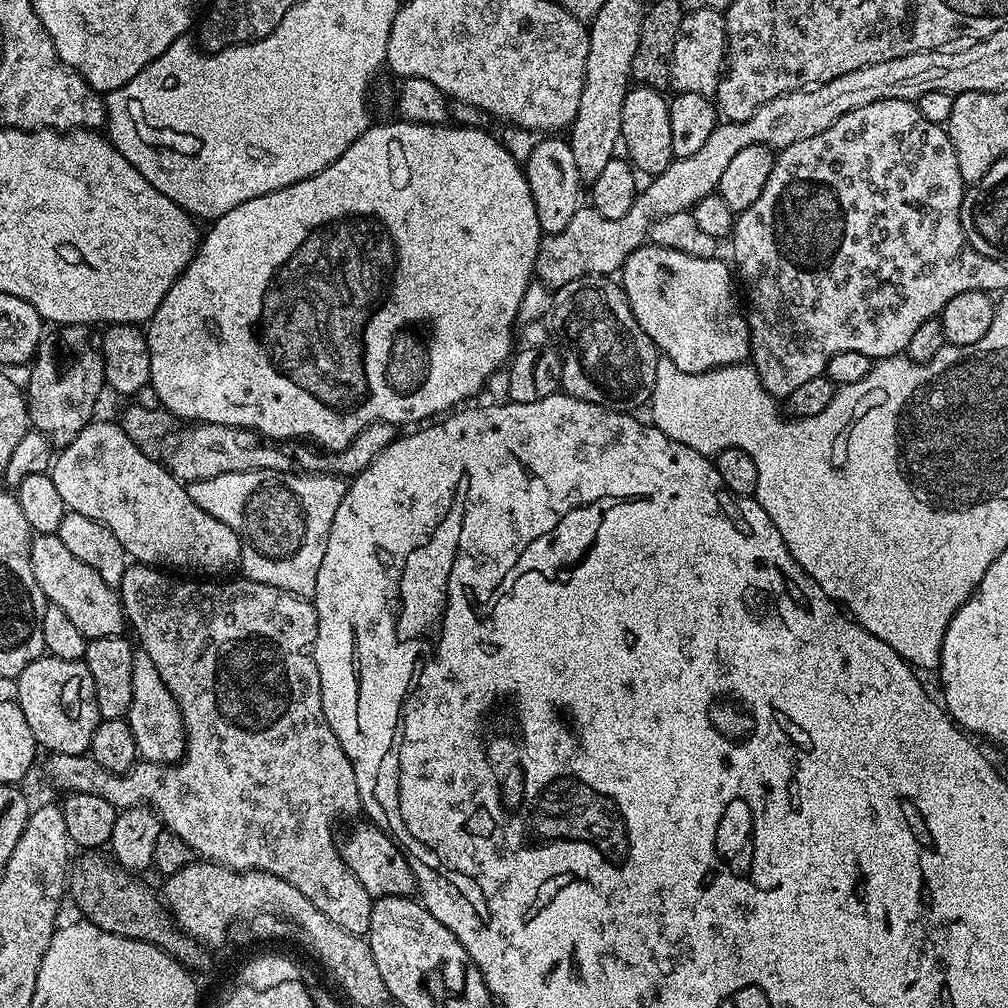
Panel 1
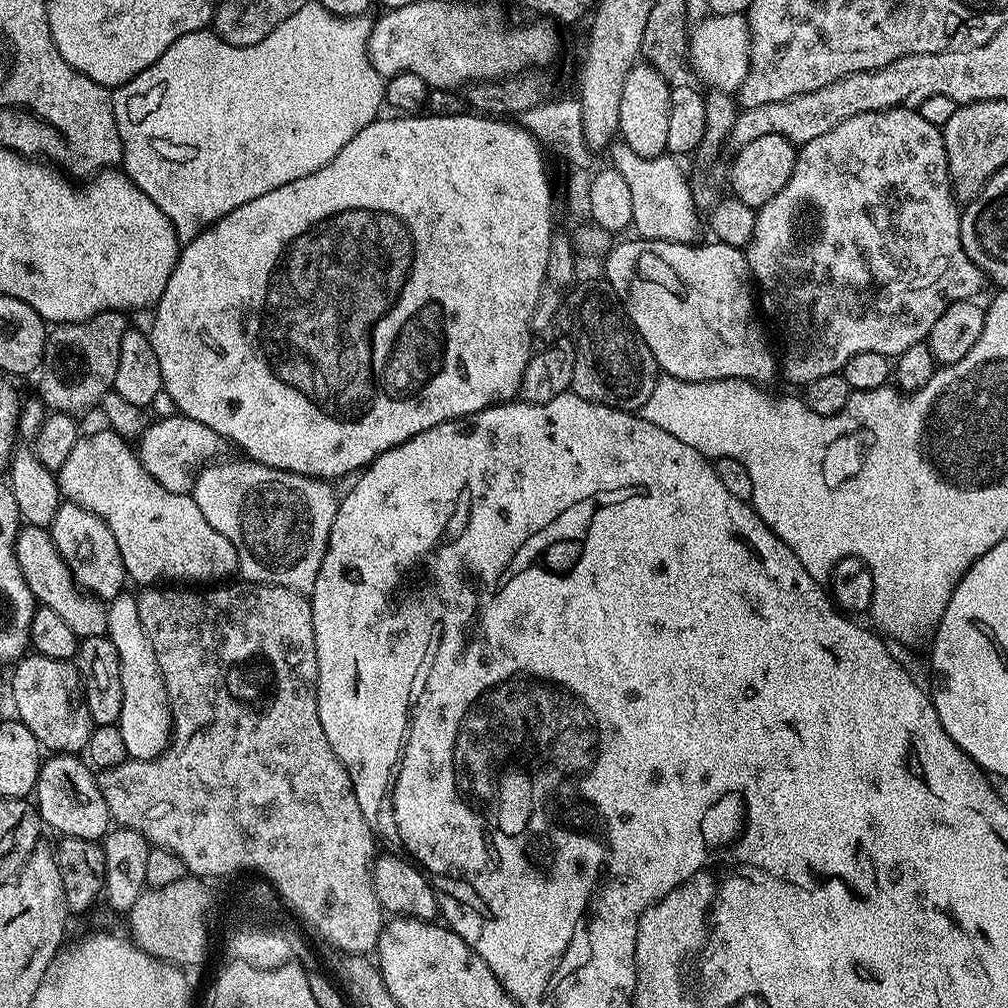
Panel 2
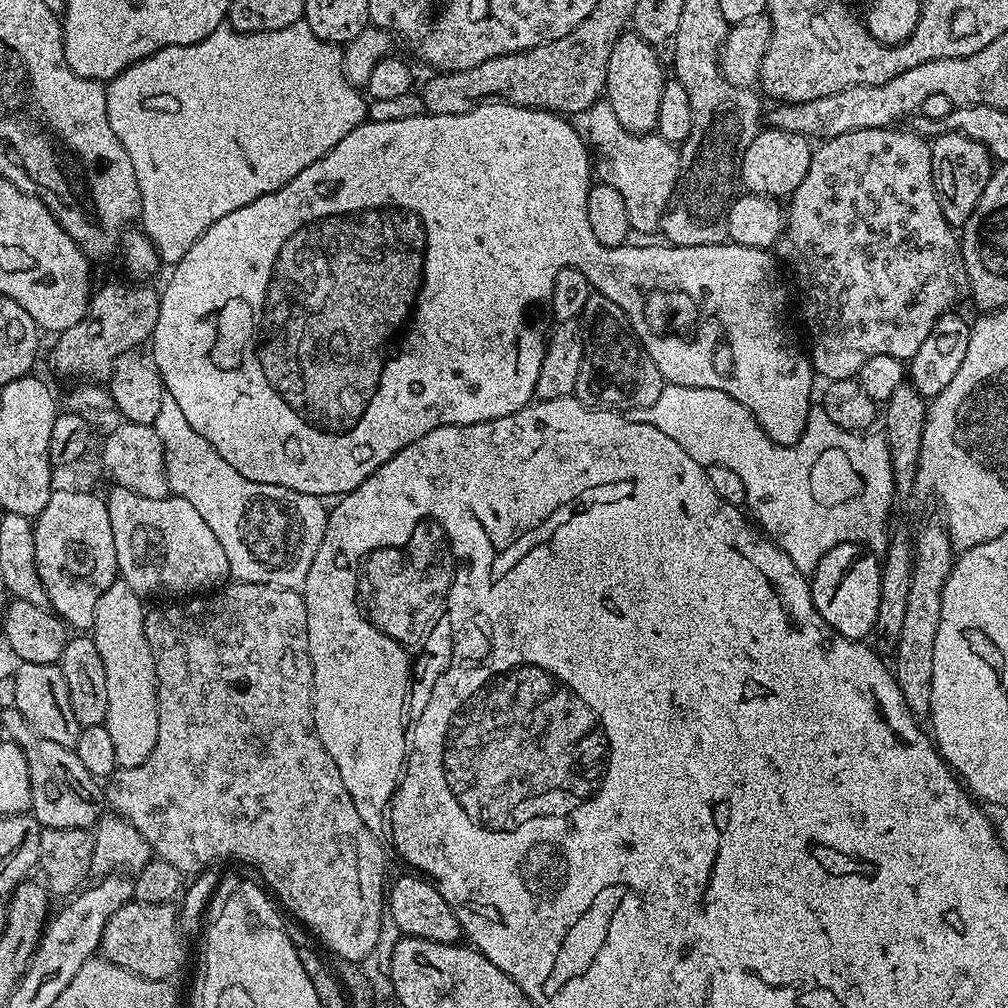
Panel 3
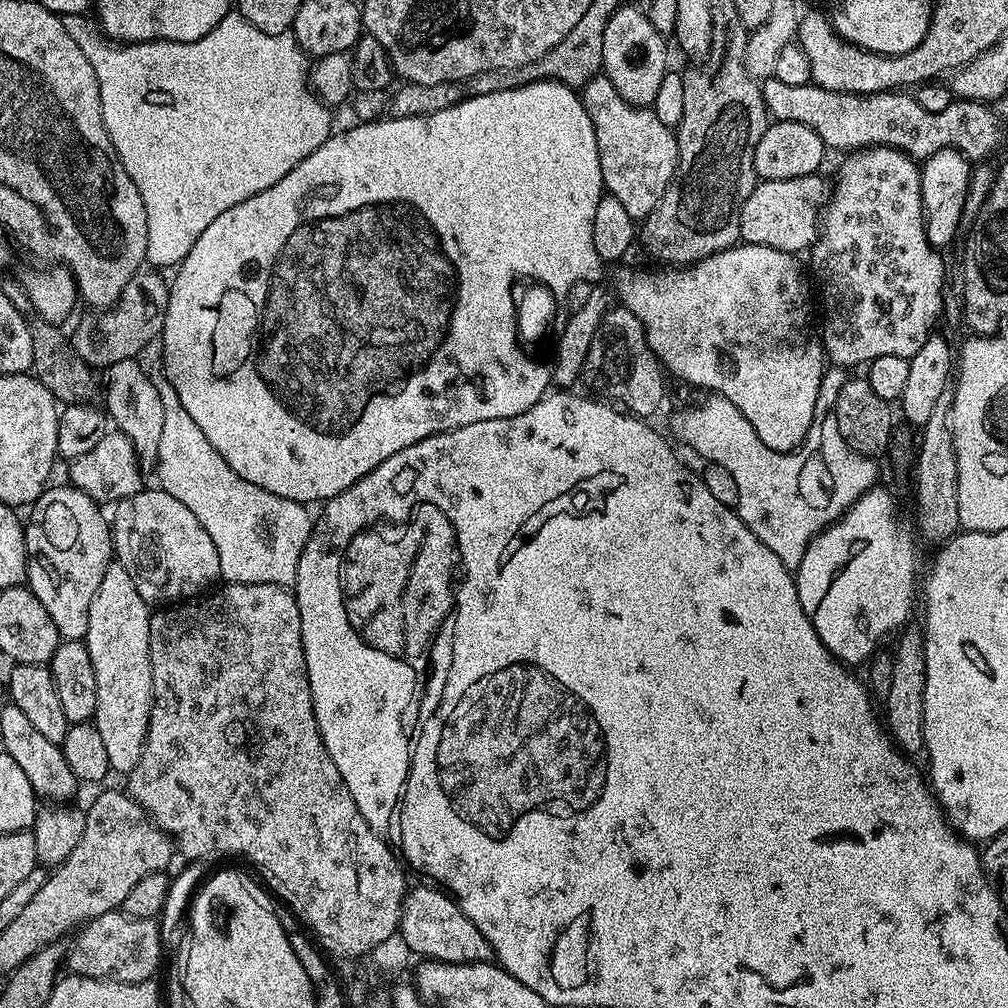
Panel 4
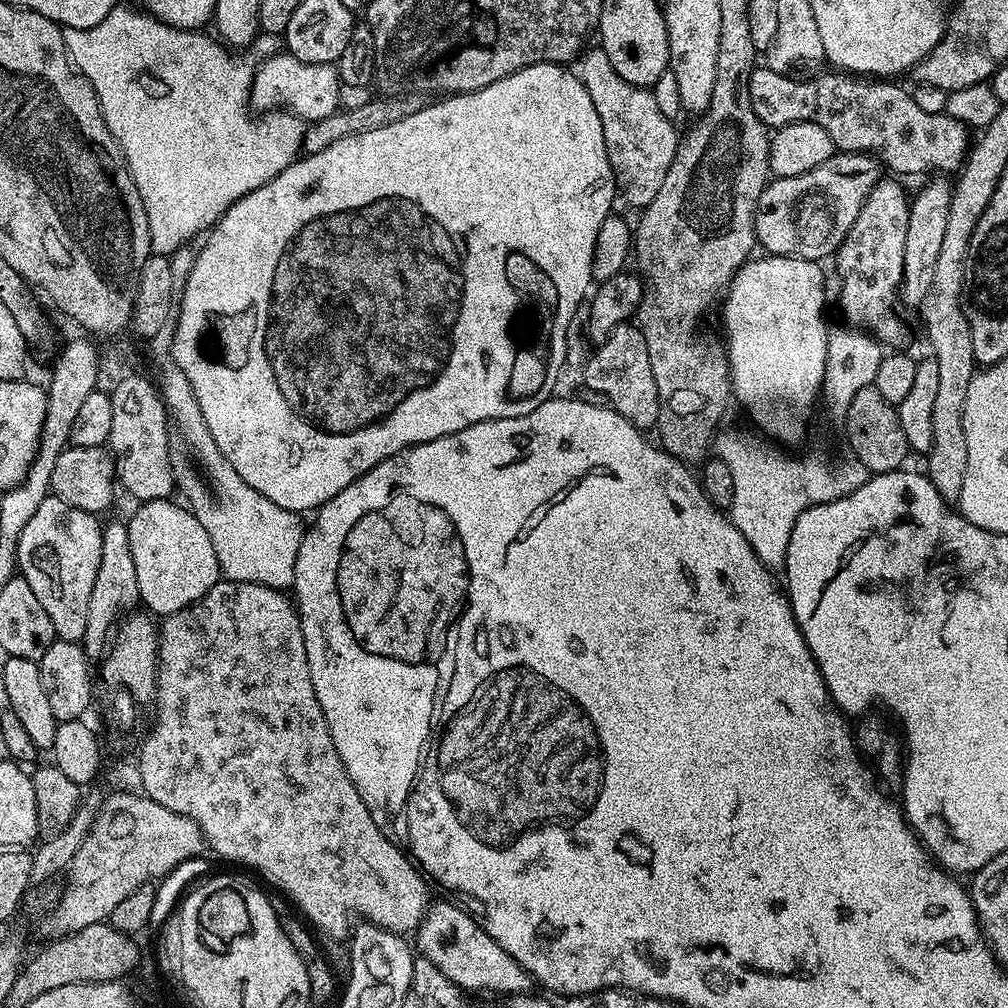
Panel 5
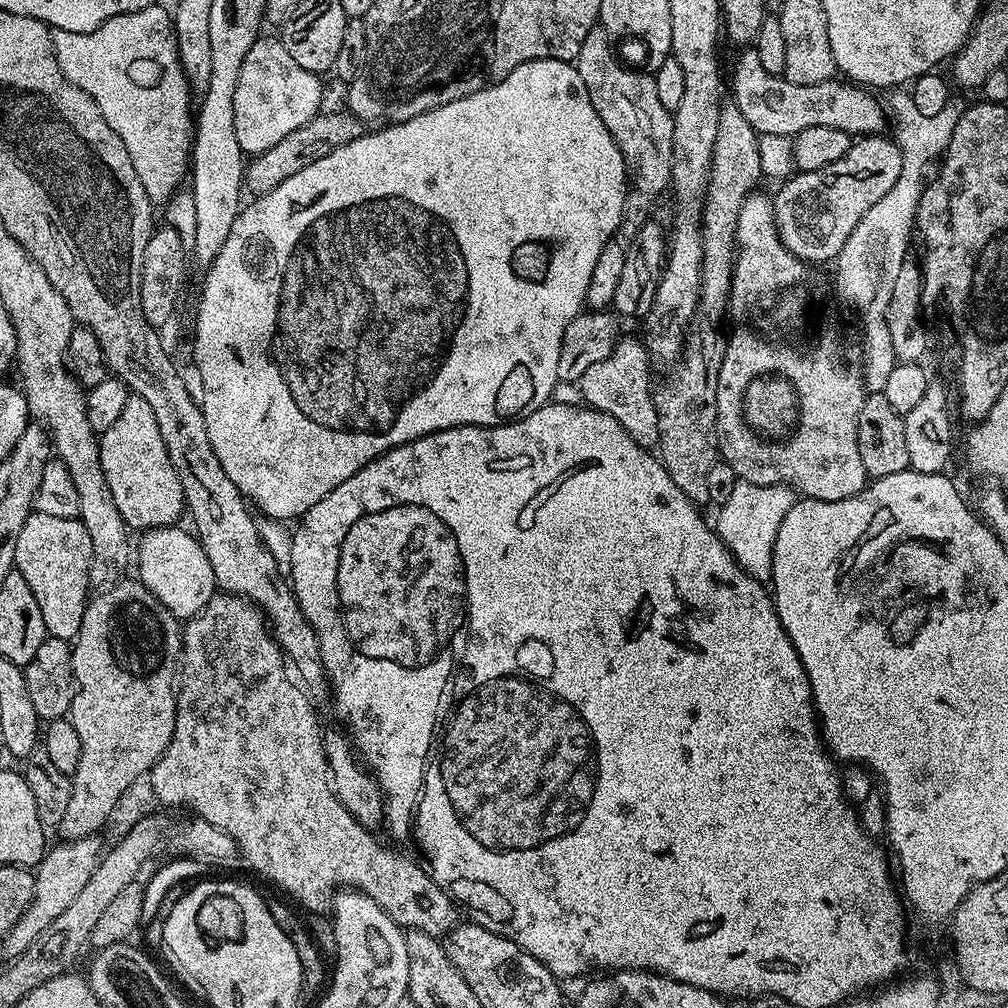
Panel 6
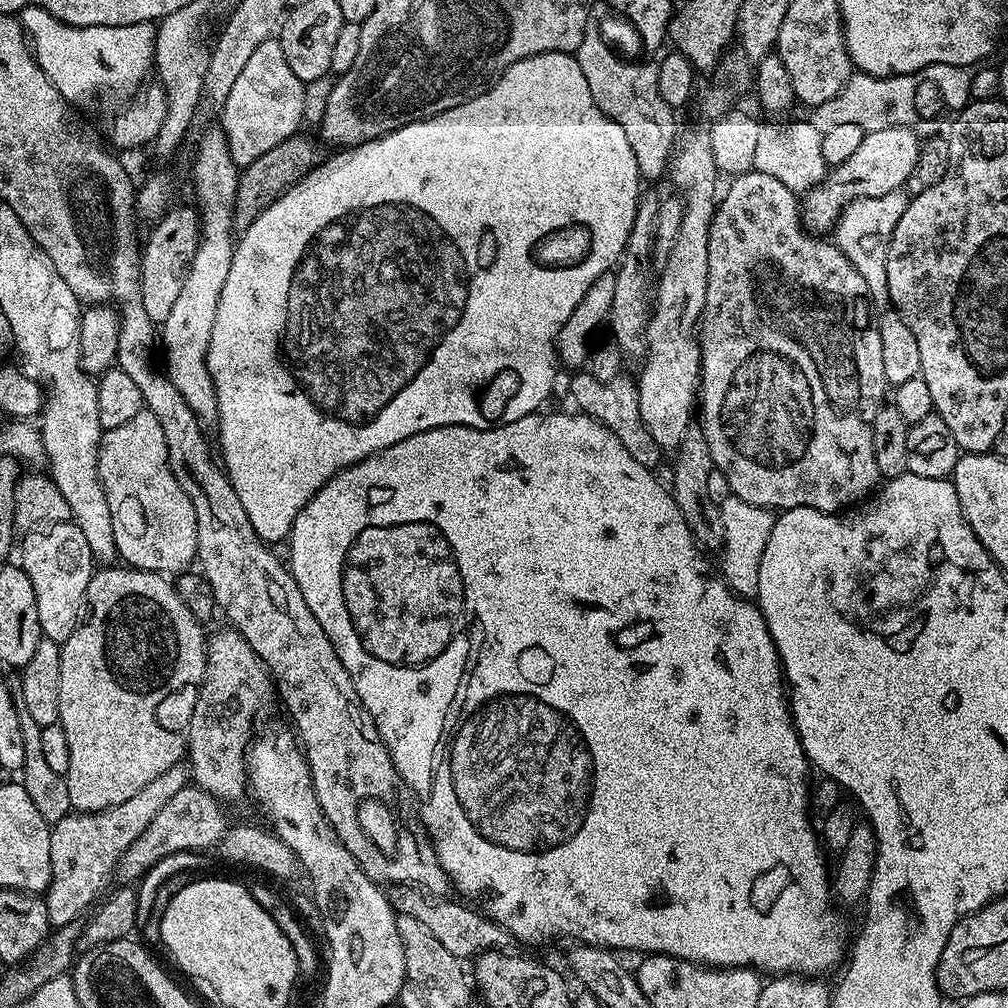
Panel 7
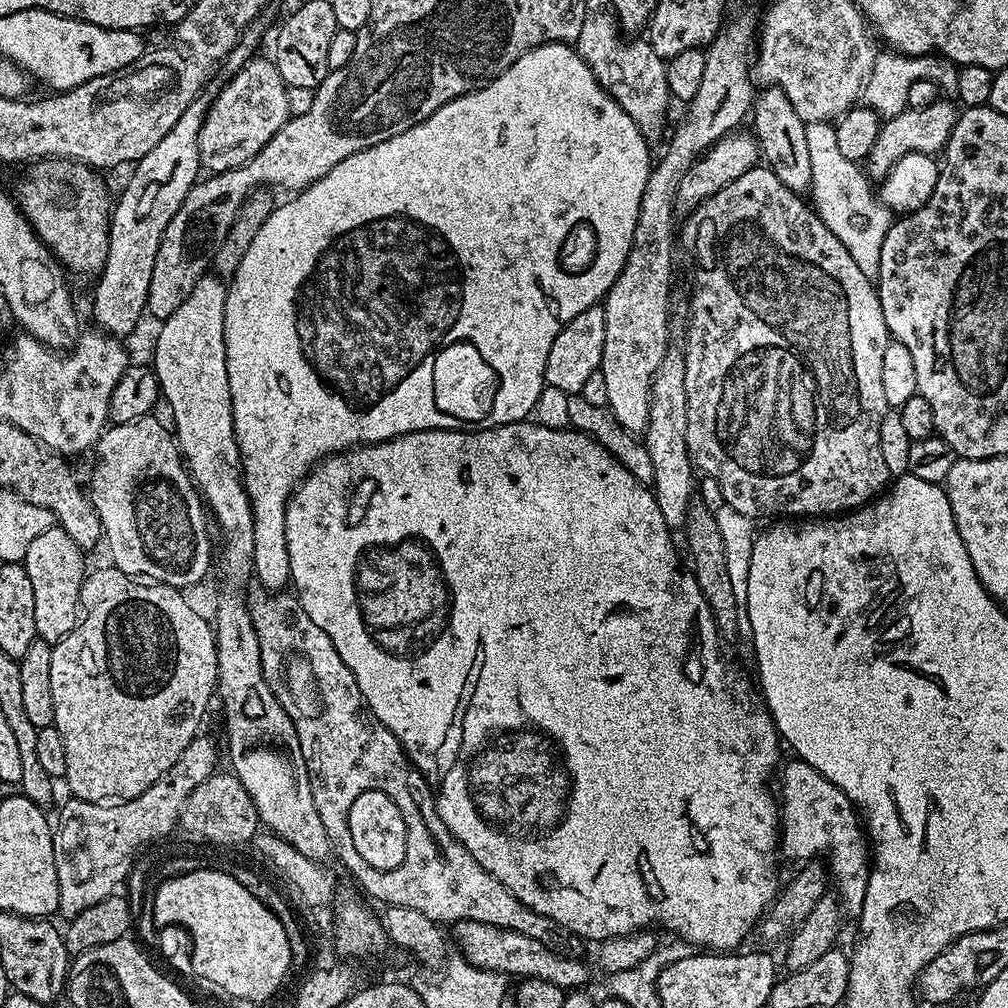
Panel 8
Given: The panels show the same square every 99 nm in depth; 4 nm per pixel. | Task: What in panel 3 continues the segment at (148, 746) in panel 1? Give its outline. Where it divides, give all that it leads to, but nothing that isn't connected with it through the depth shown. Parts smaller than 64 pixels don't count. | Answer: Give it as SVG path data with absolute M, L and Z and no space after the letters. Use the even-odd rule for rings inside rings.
M117 578L98 598L98 606L94 610L94 622L90 629L92 641L98 646L98 654L102 658L102 666L106 670L106 718L103 725L110 730L110 738L114 745L114 758L122 768L142 766L146 758L150 758L150 750L154 742L158 742L158 702L156 701L156 663L146 638L144 629L145 605L137 592Z

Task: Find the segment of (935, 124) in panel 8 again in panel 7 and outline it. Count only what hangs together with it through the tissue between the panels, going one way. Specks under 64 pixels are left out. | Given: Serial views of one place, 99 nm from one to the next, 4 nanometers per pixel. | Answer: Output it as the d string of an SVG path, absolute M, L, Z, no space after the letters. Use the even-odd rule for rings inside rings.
M909 126L907 128L887 128L886 130L865 132L862 146L858 146L858 150L854 150L854 154L850 154L850 158L846 158L846 162L835 165L819 184L803 193L800 200L800 219L804 227L813 234L831 233L840 221L844 207L852 200L862 196L878 198L882 194L890 194L903 189L908 181L913 179L915 172L912 171L920 164L920 140L916 137L916 130L915 127Z

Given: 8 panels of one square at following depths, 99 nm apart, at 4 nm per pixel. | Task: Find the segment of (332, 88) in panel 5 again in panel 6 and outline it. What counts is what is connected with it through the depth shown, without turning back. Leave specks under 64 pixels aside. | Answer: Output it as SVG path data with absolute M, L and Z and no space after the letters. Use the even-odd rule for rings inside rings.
M261 35L242 62L242 74L238 74L238 86L234 90L234 134L238 134L240 151L255 154L270 150L290 130L298 130L298 126L310 122L320 111L323 89L317 73L302 70L290 58L283 39Z

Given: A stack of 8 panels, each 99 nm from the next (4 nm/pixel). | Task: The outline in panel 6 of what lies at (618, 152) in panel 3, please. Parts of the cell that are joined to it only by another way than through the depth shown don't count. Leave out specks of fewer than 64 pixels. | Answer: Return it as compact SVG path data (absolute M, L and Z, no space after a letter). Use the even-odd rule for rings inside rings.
M599 26L592 28L582 41L582 50L578 50L574 66L582 82L586 82L586 94L590 94L594 110L598 110L598 118L602 118L622 154L631 187L648 196L656 196L672 183L672 113L658 99L654 75L647 71L635 72L619 64L612 53L611 43L613 41L606 29Z

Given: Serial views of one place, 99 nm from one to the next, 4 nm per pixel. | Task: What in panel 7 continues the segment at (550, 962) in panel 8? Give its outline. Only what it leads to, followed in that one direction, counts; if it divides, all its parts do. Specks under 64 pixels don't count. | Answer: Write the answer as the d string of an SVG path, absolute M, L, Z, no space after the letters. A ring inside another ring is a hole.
M396 886L391 891L392 907L396 909L397 913L401 916L418 918L418 922L426 922L426 926L430 926L430 930L434 930L434 938L438 938L438 942L442 942L442 946L446 946L446 950L450 950L450 954L454 954L462 962L467 961L467 956L475 958L484 952L504 950L509 947L508 929L488 919L467 903L464 903L465 905L455 904L452 900L444 900L448 898L437 898L435 895L425 894L416 886Z

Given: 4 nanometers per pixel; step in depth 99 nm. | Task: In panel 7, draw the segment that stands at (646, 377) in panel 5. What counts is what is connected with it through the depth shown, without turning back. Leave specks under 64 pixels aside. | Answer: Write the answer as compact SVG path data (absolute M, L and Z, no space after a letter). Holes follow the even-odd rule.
M577 371L572 378L570 395L583 415L591 416L599 424L605 424L634 459L642 462L642 466L655 469L656 463L662 459L662 453L650 430L646 430L646 422L642 422L642 414L638 410L637 381L627 380L626 376L621 374L610 382L598 382L598 378L594 378L591 371Z

